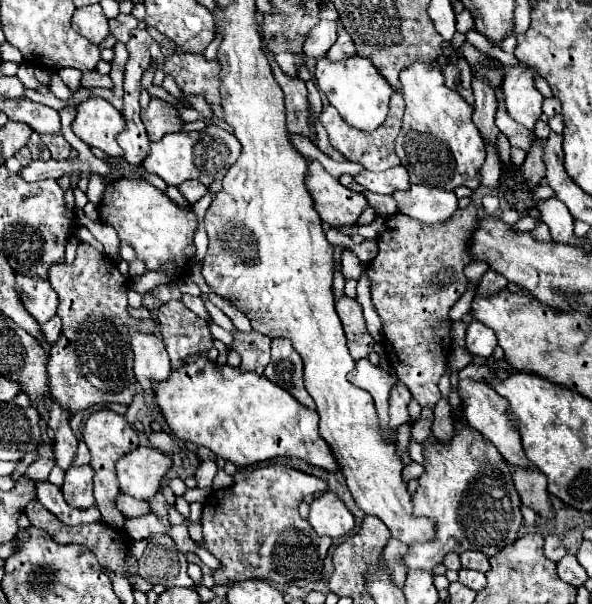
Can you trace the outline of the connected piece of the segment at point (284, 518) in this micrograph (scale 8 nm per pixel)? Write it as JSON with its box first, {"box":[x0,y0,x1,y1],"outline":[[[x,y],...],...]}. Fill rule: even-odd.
{"box":[201,464,331,586],"outline":[[[283,464],[237,472],[231,490],[217,492],[203,506],[201,546],[221,562],[221,566],[213,570],[215,584],[263,578],[273,580],[275,586],[307,586],[319,580],[331,538],[319,538],[309,522],[299,516],[297,508],[307,494],[325,490],[327,484],[323,480]]]}

